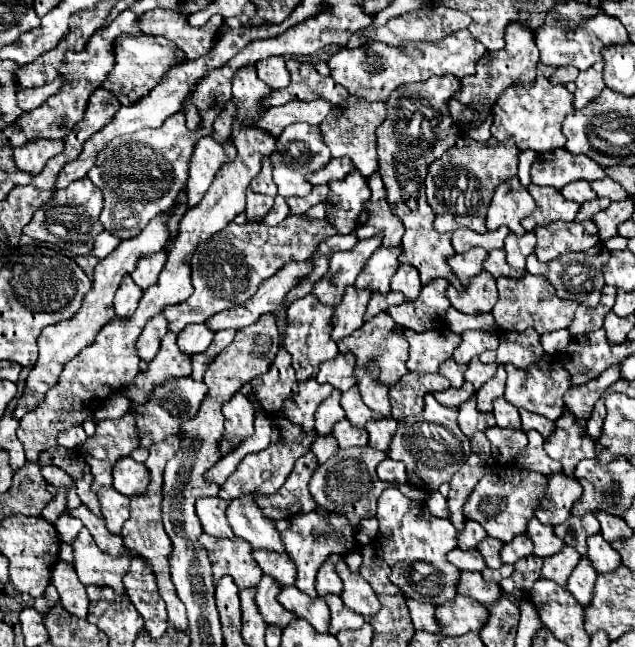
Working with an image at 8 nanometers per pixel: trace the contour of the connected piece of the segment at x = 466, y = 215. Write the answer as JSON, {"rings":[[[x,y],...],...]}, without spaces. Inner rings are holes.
{"rings":[[[461,136],[453,148],[429,164],[423,182],[427,202],[435,212],[435,230],[455,232],[457,228],[467,226],[479,234],[485,234],[485,216],[493,190],[497,184],[517,174],[517,162],[519,150],[513,140],[499,142],[495,138],[489,138],[487,142],[475,142],[469,136]]]}

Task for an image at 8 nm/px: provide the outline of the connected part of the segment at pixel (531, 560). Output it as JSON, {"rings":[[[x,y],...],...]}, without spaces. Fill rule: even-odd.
{"rings":[[[537,556],[521,558],[519,562],[515,562],[513,576],[505,578],[501,582],[501,588],[515,598],[527,598],[535,580],[541,578],[541,564],[543,564],[543,560]]]}

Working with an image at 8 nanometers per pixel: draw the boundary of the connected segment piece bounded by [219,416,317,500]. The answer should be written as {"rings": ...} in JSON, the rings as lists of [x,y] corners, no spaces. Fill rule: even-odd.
{"rings":[[[277,416],[273,420],[273,434],[271,434],[271,444],[261,450],[261,452],[253,452],[253,454],[247,454],[239,466],[235,468],[235,472],[225,480],[225,484],[221,484],[221,490],[219,490],[219,498],[225,498],[225,500],[233,500],[233,498],[239,498],[243,494],[273,494],[277,492],[283,482],[287,480],[287,476],[291,474],[293,466],[295,466],[295,460],[301,458],[301,454],[309,452],[311,448],[311,442],[317,434],[311,432],[311,434],[305,434],[301,430],[301,426],[297,424],[291,424],[287,418],[283,416]]]}

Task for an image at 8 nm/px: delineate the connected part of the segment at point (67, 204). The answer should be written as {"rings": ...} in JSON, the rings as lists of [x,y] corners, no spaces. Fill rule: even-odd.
{"rings":[[[81,178],[81,180],[75,180],[73,184],[69,184],[67,188],[55,192],[53,198],[35,212],[31,224],[23,228],[23,234],[29,238],[47,242],[61,252],[67,252],[73,256],[85,256],[85,254],[91,254],[95,236],[105,230],[99,224],[101,210],[103,210],[103,196],[101,196],[99,188],[89,178]],[[53,226],[63,226],[63,228],[59,228],[61,232],[59,230],[55,232]]]}

